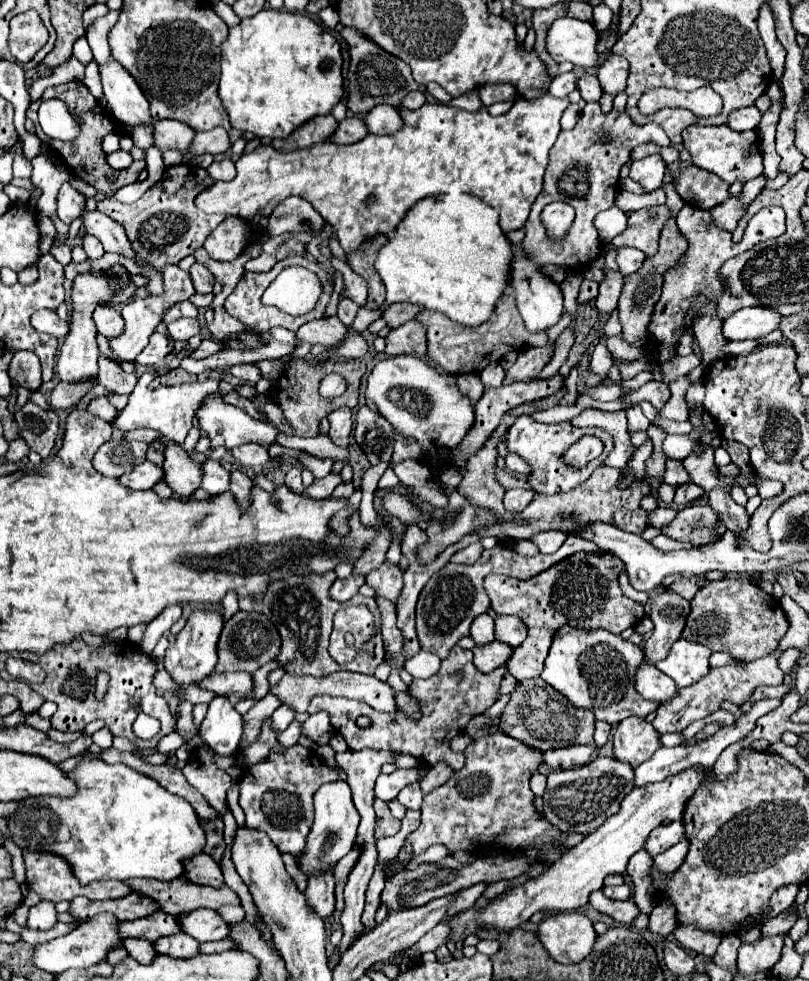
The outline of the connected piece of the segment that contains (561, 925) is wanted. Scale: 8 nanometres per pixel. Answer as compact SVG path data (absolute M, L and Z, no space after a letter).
M582 912L552 914L538 928L538 940L560 964L582 962L596 944L594 922Z

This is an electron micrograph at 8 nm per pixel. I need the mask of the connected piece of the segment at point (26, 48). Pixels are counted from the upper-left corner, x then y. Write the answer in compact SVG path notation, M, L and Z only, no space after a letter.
M34 10L16 14L10 20L10 52L16 62L26 64L48 42L48 30Z

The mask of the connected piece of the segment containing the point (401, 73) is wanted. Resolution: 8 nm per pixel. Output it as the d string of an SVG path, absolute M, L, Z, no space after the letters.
M342 28L340 34L344 36L344 40L350 46L350 72L348 72L348 84L346 84L346 92L348 92L348 108L352 112L360 112L360 114L368 114L374 106L378 104L390 104L390 106L400 106L402 98L412 92L412 90L420 90L420 92L428 92L422 84L414 82L410 66L406 62L402 62L400 58L396 58L394 54L378 48L378 44L374 44L368 36L364 36L360 30L356 28Z

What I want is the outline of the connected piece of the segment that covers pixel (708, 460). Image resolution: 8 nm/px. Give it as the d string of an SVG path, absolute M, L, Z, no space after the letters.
M700 444L700 452L698 454L692 454L688 458L684 458L682 462L686 464L690 476L692 476L692 482L696 482L698 486L702 486L706 492L722 486L726 492L730 492L730 484L724 484L718 476L718 468L714 464L714 450L716 446L712 444Z

